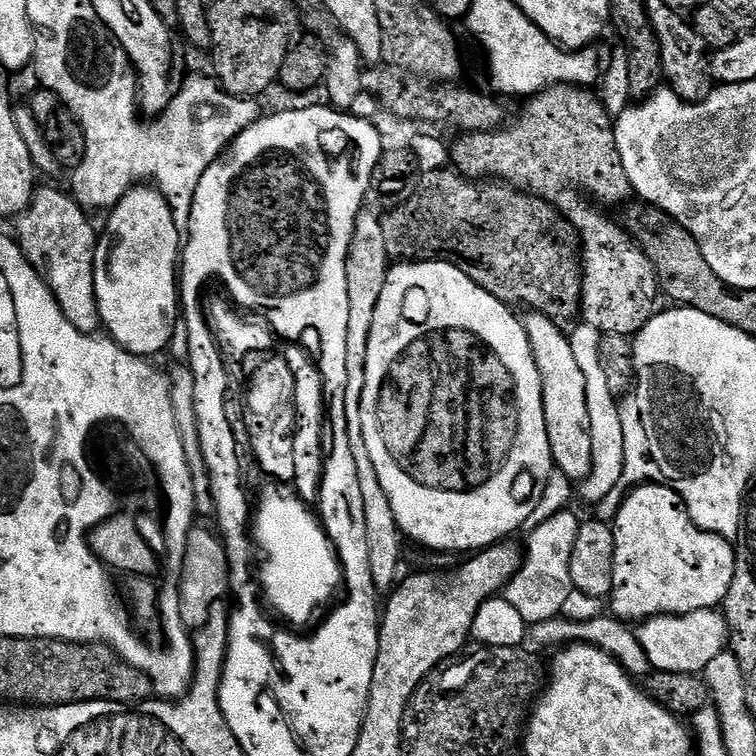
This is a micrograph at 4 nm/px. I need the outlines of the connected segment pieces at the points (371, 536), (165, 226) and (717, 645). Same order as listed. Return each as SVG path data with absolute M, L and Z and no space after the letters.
M366 208L360 212L355 220L354 234L351 235L350 250L346 258L346 290L350 294L350 319L346 321L346 430L350 438L350 454L354 454L354 466L358 470L358 486L362 486L362 510L366 514L370 574L377 593L388 594L397 587L398 577L401 575L400 555L404 552L405 541L394 518L390 498L386 498L386 490L382 490L382 482L378 482L378 470L374 470L374 462L370 462L370 453L366 451L366 438L362 438L360 409L362 390L366 386L366 350L370 328L374 326L374 310L378 306L378 298L382 298L382 286L386 286L390 267L381 222L382 218L372 213L371 209Z
M144 184L128 191L108 216L106 232L96 242L94 262L95 294L103 331L130 354L156 358L152 356L171 342L176 324L178 328L182 320L178 291L180 225L174 222L172 207L163 193Z
M716 608L698 610L681 616L652 616L639 625L638 635L642 642L642 650L646 650L649 665L657 672L695 672L703 673L710 658L718 658L718 654L725 651L730 644L730 629L724 620L723 611Z

